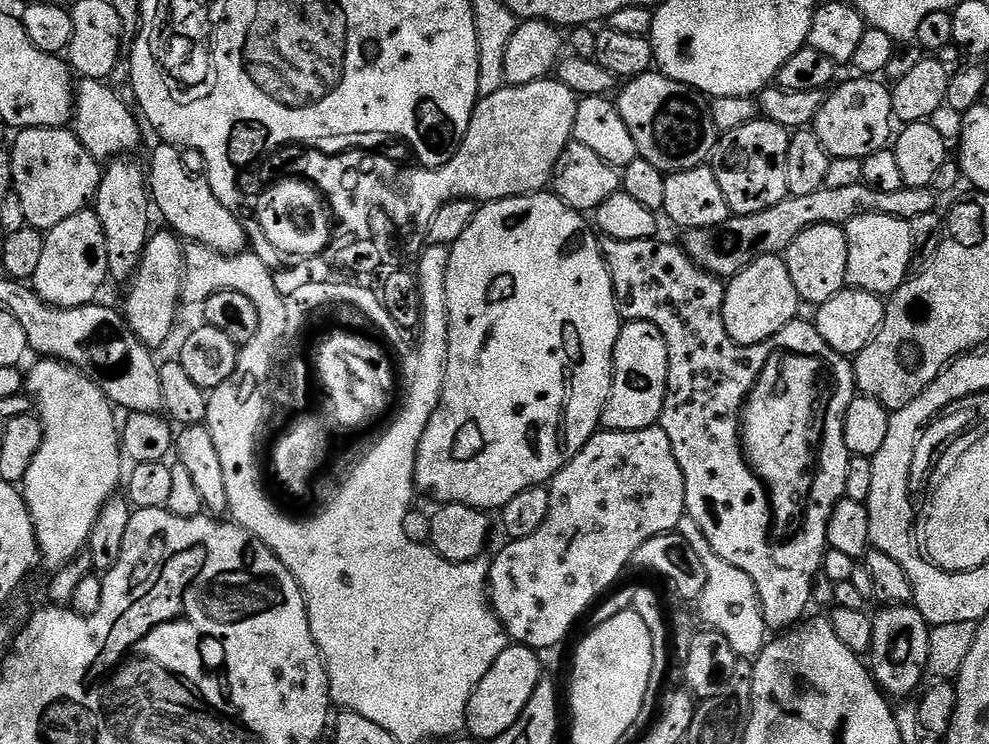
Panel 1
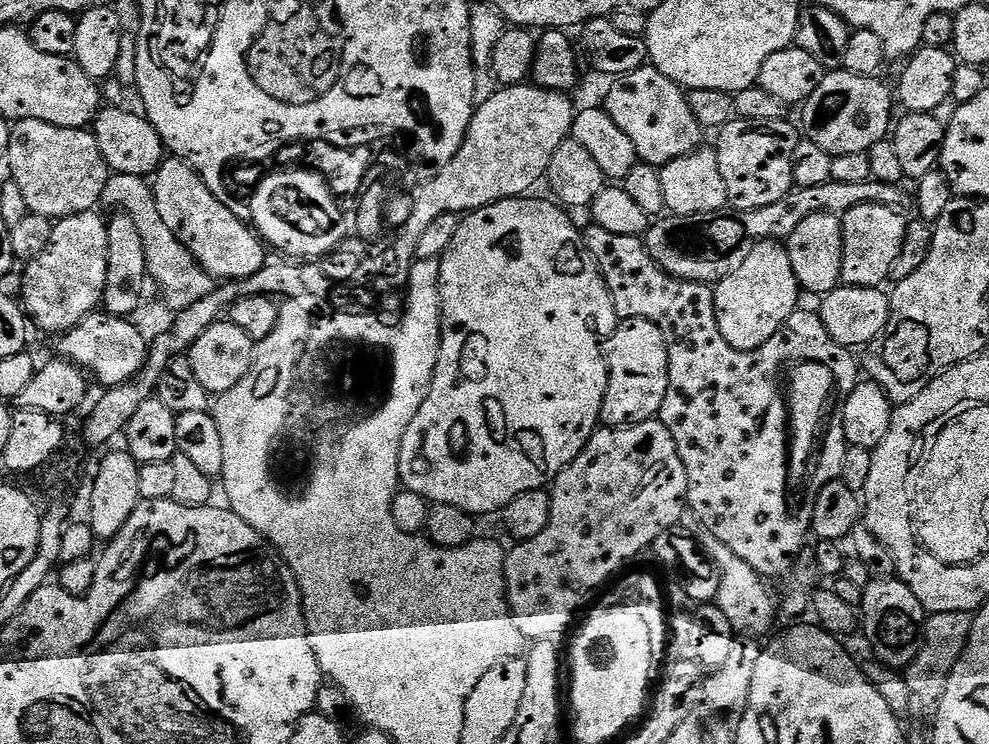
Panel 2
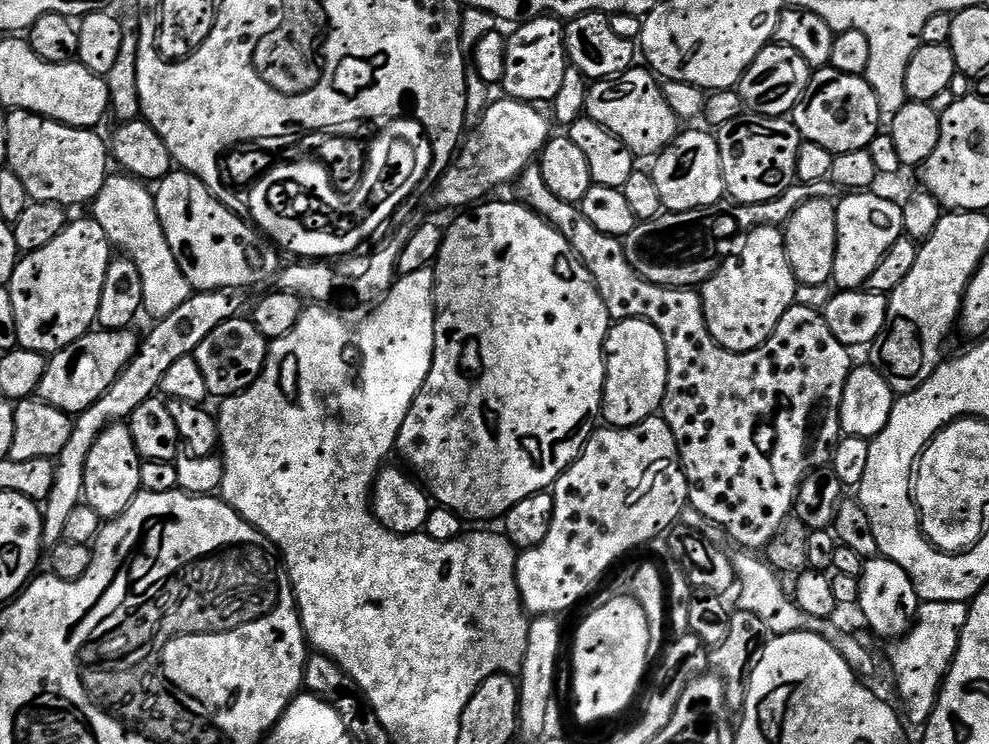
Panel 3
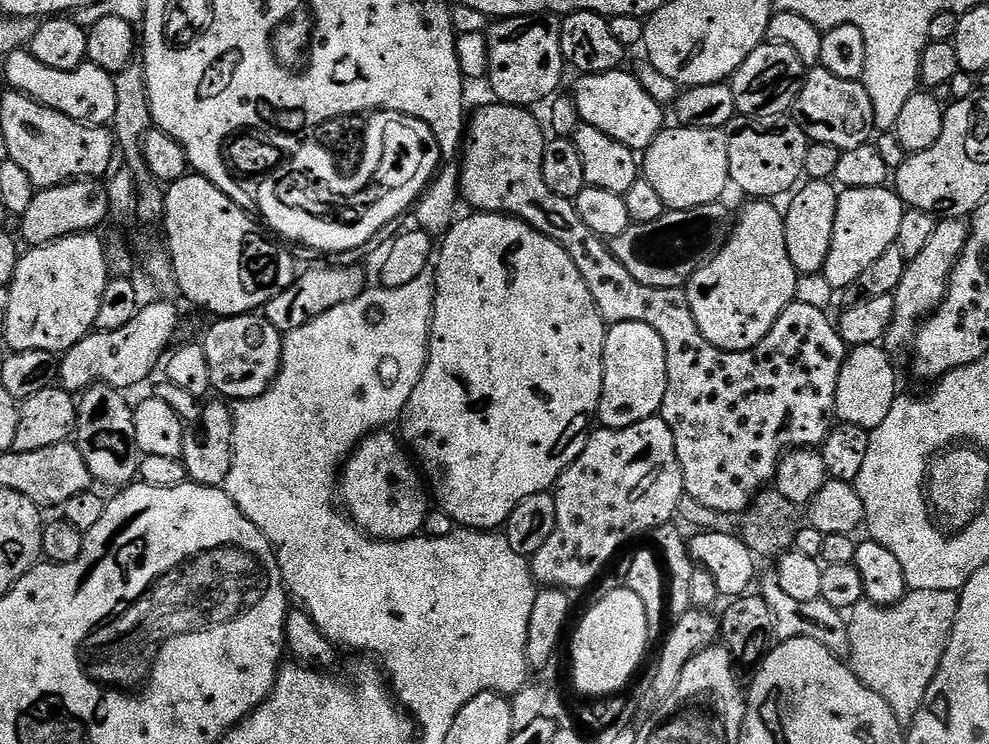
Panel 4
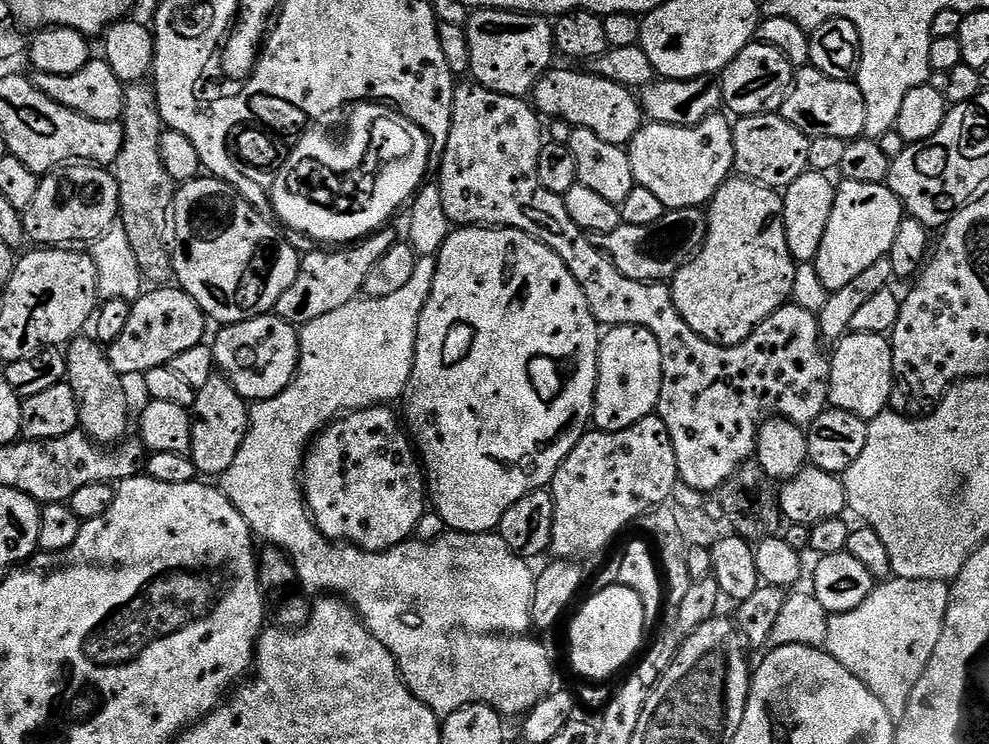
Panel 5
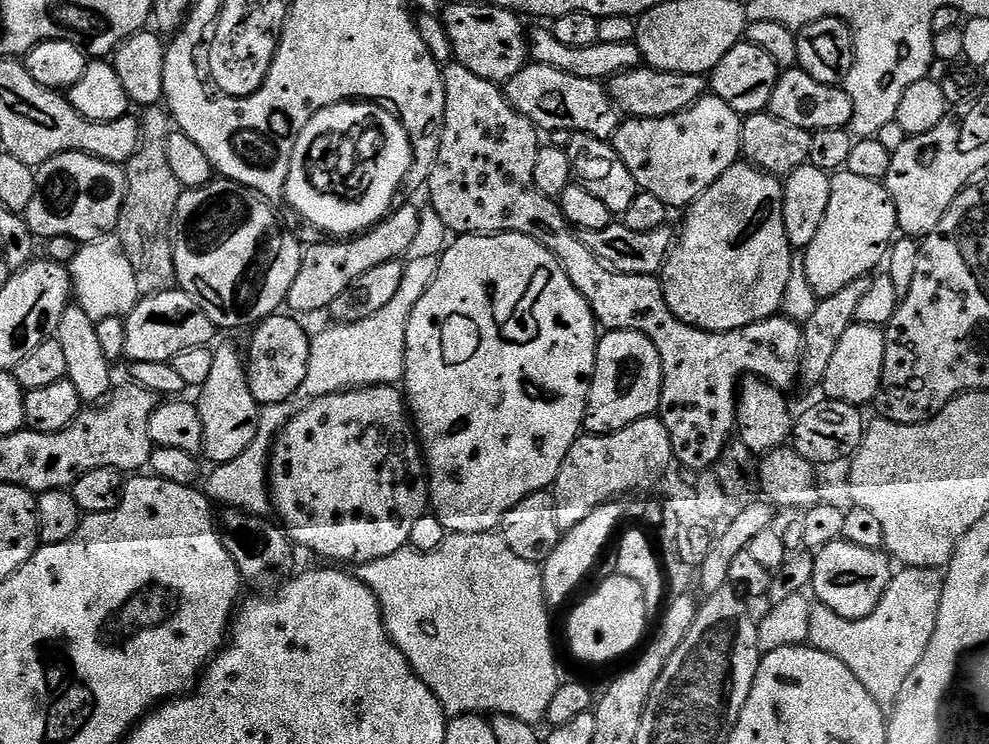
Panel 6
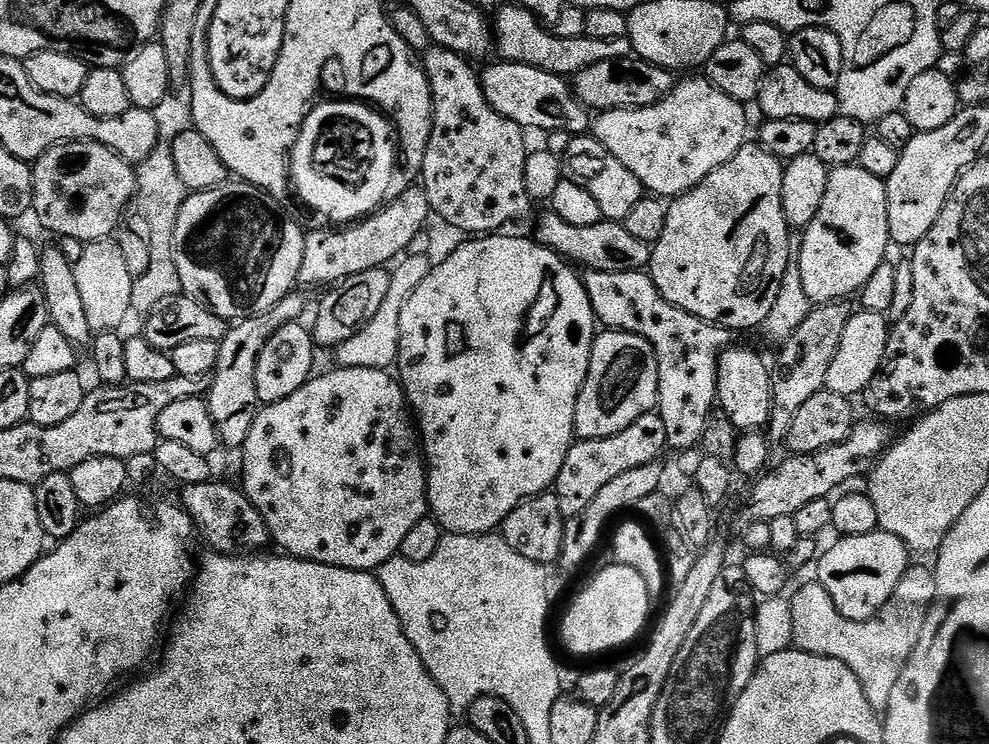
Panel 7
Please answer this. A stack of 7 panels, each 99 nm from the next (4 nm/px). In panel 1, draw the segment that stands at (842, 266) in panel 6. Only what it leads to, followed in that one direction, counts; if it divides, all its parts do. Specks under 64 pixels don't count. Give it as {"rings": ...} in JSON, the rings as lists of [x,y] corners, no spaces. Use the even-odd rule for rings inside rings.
{"rings":[[[861,212],[851,222],[843,225],[848,243],[846,258],[847,287],[872,292],[878,297],[887,298],[897,292],[904,281],[909,279],[912,267],[912,225],[882,214]]]}

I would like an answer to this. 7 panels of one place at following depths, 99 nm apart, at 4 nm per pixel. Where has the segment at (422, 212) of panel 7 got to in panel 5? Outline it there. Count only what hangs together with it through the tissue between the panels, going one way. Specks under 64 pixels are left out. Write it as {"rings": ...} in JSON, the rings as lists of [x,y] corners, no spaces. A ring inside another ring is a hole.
{"rings":[[[388,230],[375,231],[373,234],[351,246],[341,247],[341,252],[304,252],[300,261],[298,278],[290,285],[290,290],[278,298],[274,309],[275,315],[281,316],[287,324],[303,326],[314,322],[314,318],[322,318],[322,314],[330,314],[330,310],[338,310],[338,306],[346,306],[357,299],[364,291],[364,283],[374,270],[374,266],[397,243],[398,236]]]}

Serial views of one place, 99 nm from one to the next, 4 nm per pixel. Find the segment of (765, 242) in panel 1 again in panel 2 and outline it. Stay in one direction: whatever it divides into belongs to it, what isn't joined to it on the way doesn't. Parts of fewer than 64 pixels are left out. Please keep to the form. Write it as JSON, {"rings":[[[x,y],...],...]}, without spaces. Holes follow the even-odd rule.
{"rings":[[[827,180],[822,186],[796,188],[787,192],[778,202],[770,202],[770,206],[762,206],[749,212],[721,210],[710,214],[694,214],[693,216],[674,216],[660,218],[649,227],[642,239],[650,258],[658,262],[666,274],[679,280],[689,280],[699,284],[715,286],[722,278],[734,274],[738,263],[736,256],[736,220],[740,223],[740,232],[748,242],[762,240],[787,241],[794,230],[798,230],[798,222],[806,222],[810,214],[829,212],[843,217],[845,212],[854,210],[854,206],[863,204],[881,204],[887,208],[899,209],[904,196],[897,185],[867,180],[866,182],[838,182]]]}

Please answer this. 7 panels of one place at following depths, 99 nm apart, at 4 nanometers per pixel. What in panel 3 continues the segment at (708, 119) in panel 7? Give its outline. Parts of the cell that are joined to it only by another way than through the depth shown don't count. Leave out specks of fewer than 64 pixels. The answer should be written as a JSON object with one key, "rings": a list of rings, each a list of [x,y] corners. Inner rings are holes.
{"rings":[[[681,131],[671,146],[655,157],[653,164],[656,165],[651,165],[650,171],[658,185],[658,194],[662,194],[662,202],[669,212],[709,208],[725,199],[720,141],[713,133],[711,136],[708,132]]]}

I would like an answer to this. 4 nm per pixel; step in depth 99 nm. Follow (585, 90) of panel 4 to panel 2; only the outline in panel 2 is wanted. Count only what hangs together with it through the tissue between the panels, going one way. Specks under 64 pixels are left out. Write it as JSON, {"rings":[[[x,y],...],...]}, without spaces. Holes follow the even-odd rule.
{"rings":[[[645,66],[611,81],[612,89],[604,96],[602,107],[614,118],[618,130],[634,142],[637,157],[645,164],[661,169],[701,147],[702,129],[698,118],[690,110],[685,89],[675,84],[658,69]]]}

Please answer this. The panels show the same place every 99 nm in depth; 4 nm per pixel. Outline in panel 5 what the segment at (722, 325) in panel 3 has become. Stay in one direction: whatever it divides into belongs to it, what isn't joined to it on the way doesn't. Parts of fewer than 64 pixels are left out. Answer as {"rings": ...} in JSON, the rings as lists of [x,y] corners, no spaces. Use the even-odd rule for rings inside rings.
{"rings":[[[729,178],[712,196],[706,208],[708,214],[708,237],[702,250],[686,266],[672,277],[670,287],[678,314],[706,342],[714,342],[723,348],[740,344],[770,314],[792,300],[797,263],[792,259],[786,242],[784,225],[784,197],[775,188],[755,184],[753,180]]]}

